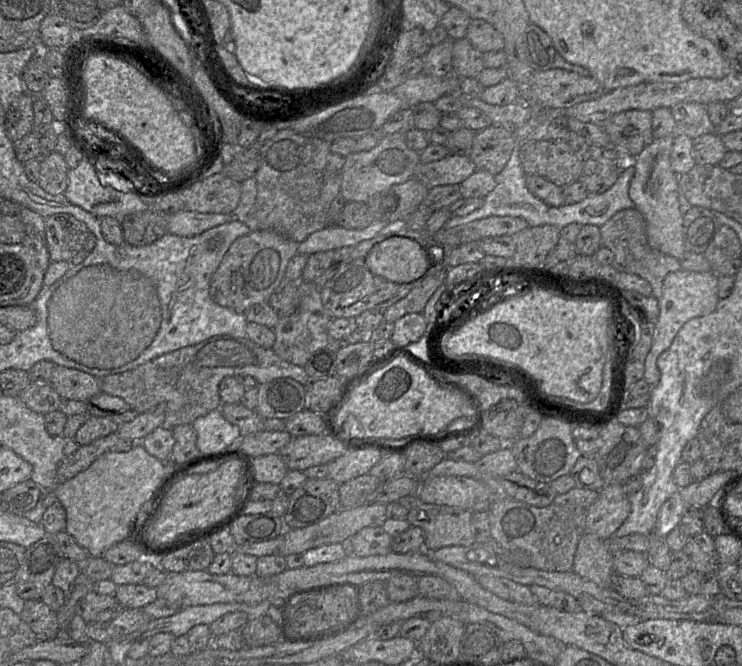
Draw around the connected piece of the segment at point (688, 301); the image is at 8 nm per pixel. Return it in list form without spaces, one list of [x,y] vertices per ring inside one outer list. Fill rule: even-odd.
[[[679,270],[669,273],[663,282],[663,292],[658,299],[659,315],[654,322],[654,336],[652,347],[645,359],[643,379],[651,386],[660,380],[660,372],[657,367],[658,357],[672,344],[675,336],[682,326],[696,317],[706,316],[712,313],[719,302],[718,275],[714,272],[694,272]]]

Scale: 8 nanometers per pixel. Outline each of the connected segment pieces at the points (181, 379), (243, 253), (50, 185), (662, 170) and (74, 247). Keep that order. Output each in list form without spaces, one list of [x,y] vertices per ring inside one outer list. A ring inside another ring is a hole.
[[[217,335],[199,344],[163,354],[133,369],[98,379],[101,392],[122,398],[138,413],[153,411],[165,403],[162,427],[192,424],[198,417],[220,409],[223,417],[236,425],[243,436],[263,430],[264,419],[241,403],[222,404],[219,395],[221,381],[238,375],[250,375],[258,384],[277,378],[292,378],[302,385],[310,381],[304,367],[280,358],[272,348],[263,348],[247,337],[231,335]]]
[[[250,231],[233,241],[210,281],[209,293],[220,306],[245,313],[252,305],[269,301],[285,278],[290,259],[298,254],[299,242],[277,231]]]
[[[57,152],[40,157],[38,185],[51,195],[64,194],[68,186],[68,170],[64,156]]]
[[[674,135],[654,139],[637,157],[627,159],[634,166],[629,197],[646,221],[647,242],[650,247],[681,260],[686,253],[684,218],[679,204],[678,175],[672,170],[671,150]]]
[[[55,214],[45,219],[45,244],[51,262],[67,261],[84,249],[90,231],[69,214]]]

